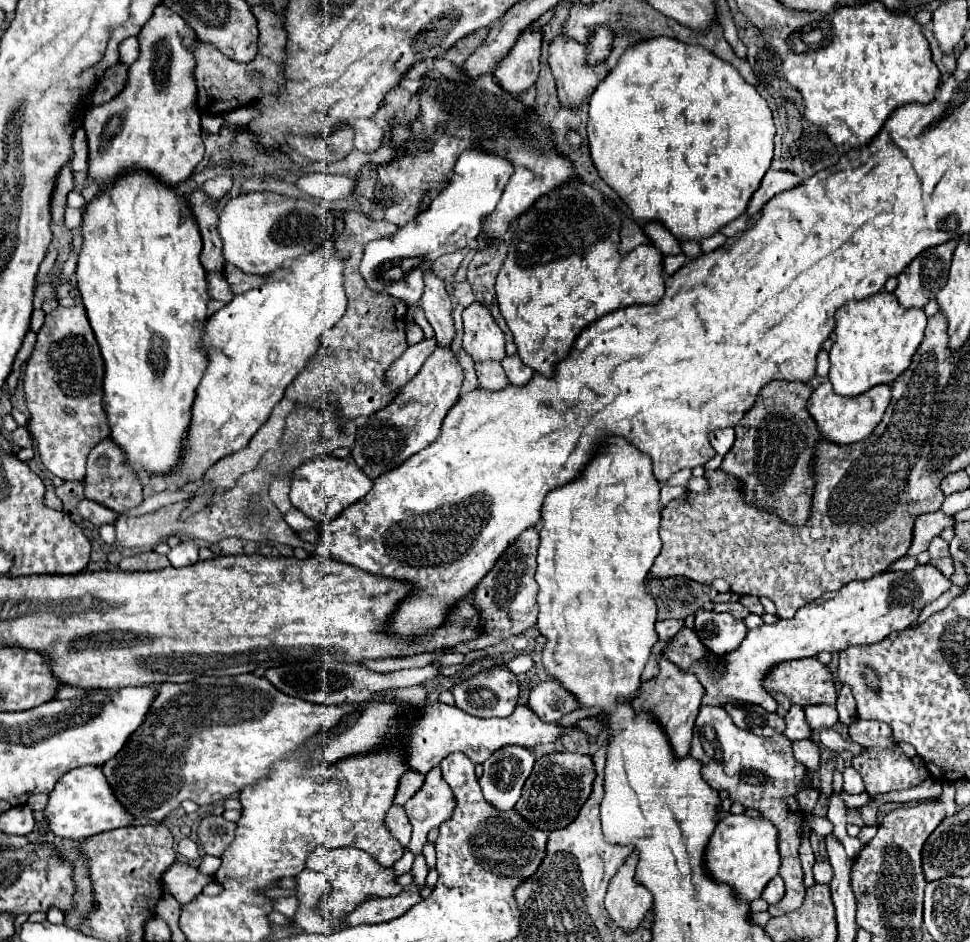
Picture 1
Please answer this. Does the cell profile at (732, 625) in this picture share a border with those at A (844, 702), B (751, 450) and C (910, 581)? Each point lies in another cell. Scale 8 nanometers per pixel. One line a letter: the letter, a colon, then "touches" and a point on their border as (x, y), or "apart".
A: apart
B: apart
C: touches (735, 648)

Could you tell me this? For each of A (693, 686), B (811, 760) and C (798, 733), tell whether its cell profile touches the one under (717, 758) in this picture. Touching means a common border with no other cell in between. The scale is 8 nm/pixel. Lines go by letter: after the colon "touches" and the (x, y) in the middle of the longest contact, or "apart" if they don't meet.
A: touches (692, 730)
B: touches (797, 759)
C: touches (787, 737)

